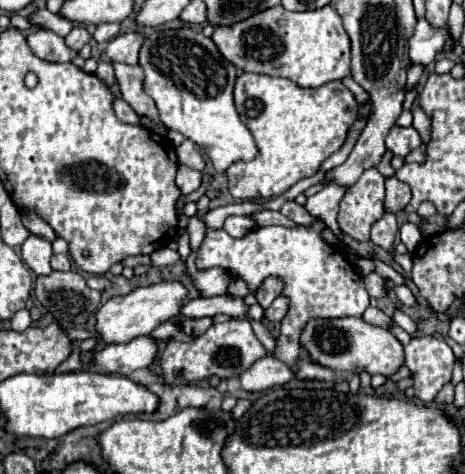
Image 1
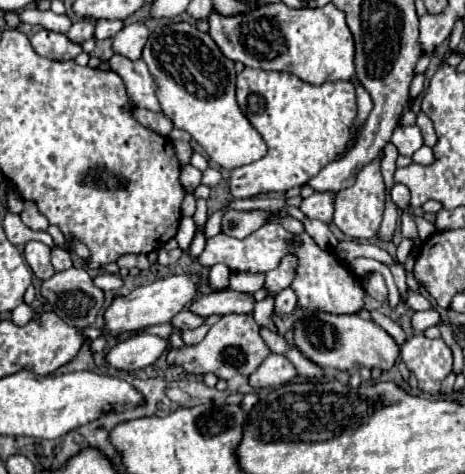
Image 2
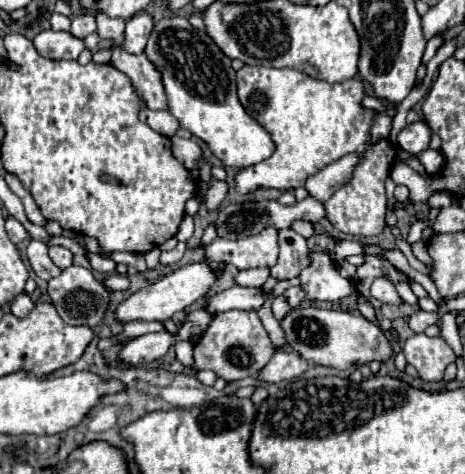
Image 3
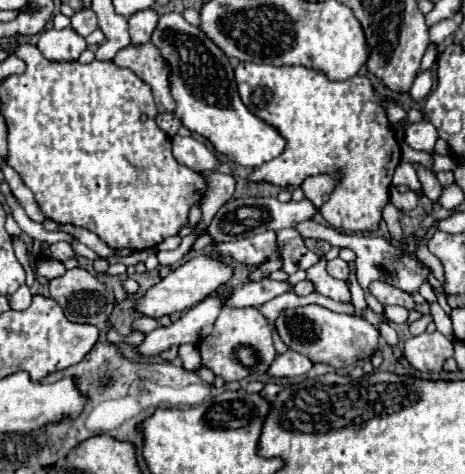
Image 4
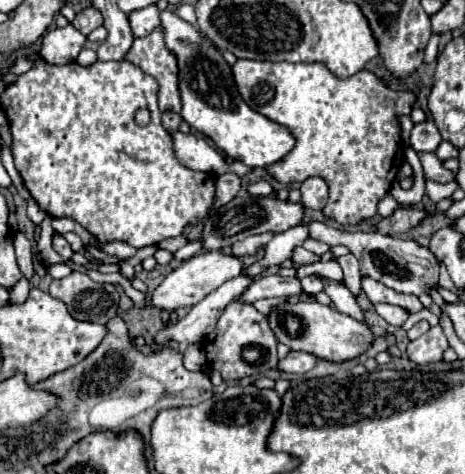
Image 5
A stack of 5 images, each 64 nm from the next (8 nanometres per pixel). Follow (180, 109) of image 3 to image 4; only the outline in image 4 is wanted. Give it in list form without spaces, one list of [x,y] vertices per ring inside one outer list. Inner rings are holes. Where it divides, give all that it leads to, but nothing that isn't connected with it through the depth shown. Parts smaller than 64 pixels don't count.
[[[170,12],[160,16],[152,40],[172,68],[170,86],[178,104],[176,116],[188,130],[206,136],[214,144],[216,152],[228,156],[228,160],[240,166],[256,168],[284,152],[284,136],[256,114],[248,112],[238,96],[228,56],[198,26],[188,24],[182,14]]]

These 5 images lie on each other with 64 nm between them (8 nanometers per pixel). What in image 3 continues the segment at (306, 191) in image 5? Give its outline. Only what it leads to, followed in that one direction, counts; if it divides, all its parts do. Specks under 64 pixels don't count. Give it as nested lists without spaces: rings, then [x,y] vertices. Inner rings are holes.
[[[350,154],[340,158],[338,162],[326,166],[324,170],[320,170],[318,174],[310,176],[304,184],[304,188],[308,190],[308,194],[320,202],[326,202],[338,188],[342,188],[352,174],[352,168],[356,166],[358,156]]]

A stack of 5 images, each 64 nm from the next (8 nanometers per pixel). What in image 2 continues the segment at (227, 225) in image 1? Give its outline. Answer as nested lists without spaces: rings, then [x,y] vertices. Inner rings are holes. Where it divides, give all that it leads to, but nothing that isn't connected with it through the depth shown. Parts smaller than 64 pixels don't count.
[[[226,210],[222,216],[222,232],[232,238],[246,238],[252,232],[256,232],[260,226],[268,224],[272,216],[286,218],[286,210],[250,210],[250,212],[240,212],[240,210]]]

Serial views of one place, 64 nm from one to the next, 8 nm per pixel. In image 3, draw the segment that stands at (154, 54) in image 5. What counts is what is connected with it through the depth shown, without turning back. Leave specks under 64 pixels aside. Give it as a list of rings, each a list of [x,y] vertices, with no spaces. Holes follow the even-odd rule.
[[[114,48],[110,62],[114,68],[130,76],[134,88],[146,100],[150,110],[168,110],[160,72],[156,72],[156,66],[148,60],[148,56],[144,56],[144,52],[140,56],[132,56],[130,52],[124,52],[124,48]]]

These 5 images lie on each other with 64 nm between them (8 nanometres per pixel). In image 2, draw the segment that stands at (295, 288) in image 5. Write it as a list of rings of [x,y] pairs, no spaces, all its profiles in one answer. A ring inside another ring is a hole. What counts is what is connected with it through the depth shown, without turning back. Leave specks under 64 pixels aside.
[[[224,288],[218,292],[212,292],[208,296],[200,296],[196,302],[192,302],[190,310],[198,316],[224,316],[224,314],[250,314],[256,306],[254,294],[244,294],[244,292],[236,292],[232,288]]]

